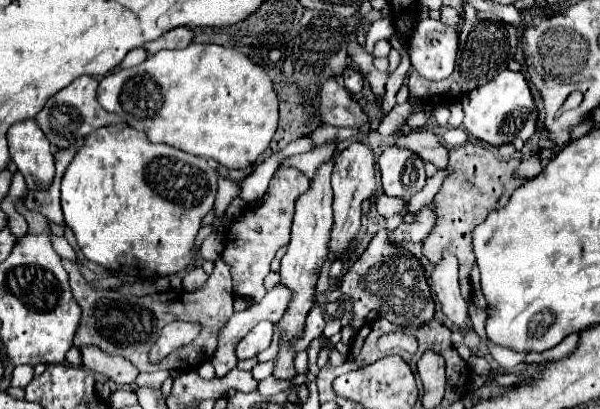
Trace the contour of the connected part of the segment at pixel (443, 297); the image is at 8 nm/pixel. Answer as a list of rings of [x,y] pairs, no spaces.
[[[449,251],[441,255],[441,261],[435,265],[435,269],[431,271],[431,291],[437,303],[441,304],[441,311],[457,325],[465,325],[465,321],[469,319],[467,315],[467,303],[459,291],[459,281],[457,281],[457,259],[455,255],[451,255]]]

